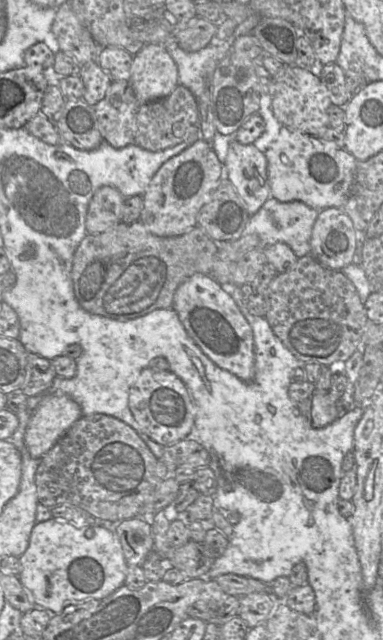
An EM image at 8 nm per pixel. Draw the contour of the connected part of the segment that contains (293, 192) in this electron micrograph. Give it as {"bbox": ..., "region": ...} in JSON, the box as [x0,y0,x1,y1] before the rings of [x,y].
{"bbox":[265,126,357,211],"region":[[[282,126],[265,155],[271,197],[280,202],[300,201],[319,211],[344,207],[357,165],[357,160],[344,148]]]}

